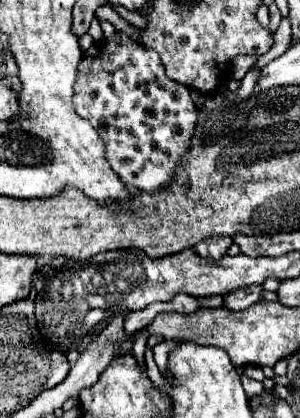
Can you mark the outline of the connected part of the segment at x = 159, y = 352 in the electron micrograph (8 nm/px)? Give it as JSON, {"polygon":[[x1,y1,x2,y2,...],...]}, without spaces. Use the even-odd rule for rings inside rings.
{"polygon":[[164,341,153,349,154,360,162,374,167,371,169,353,176,345,177,343,174,341]]}

